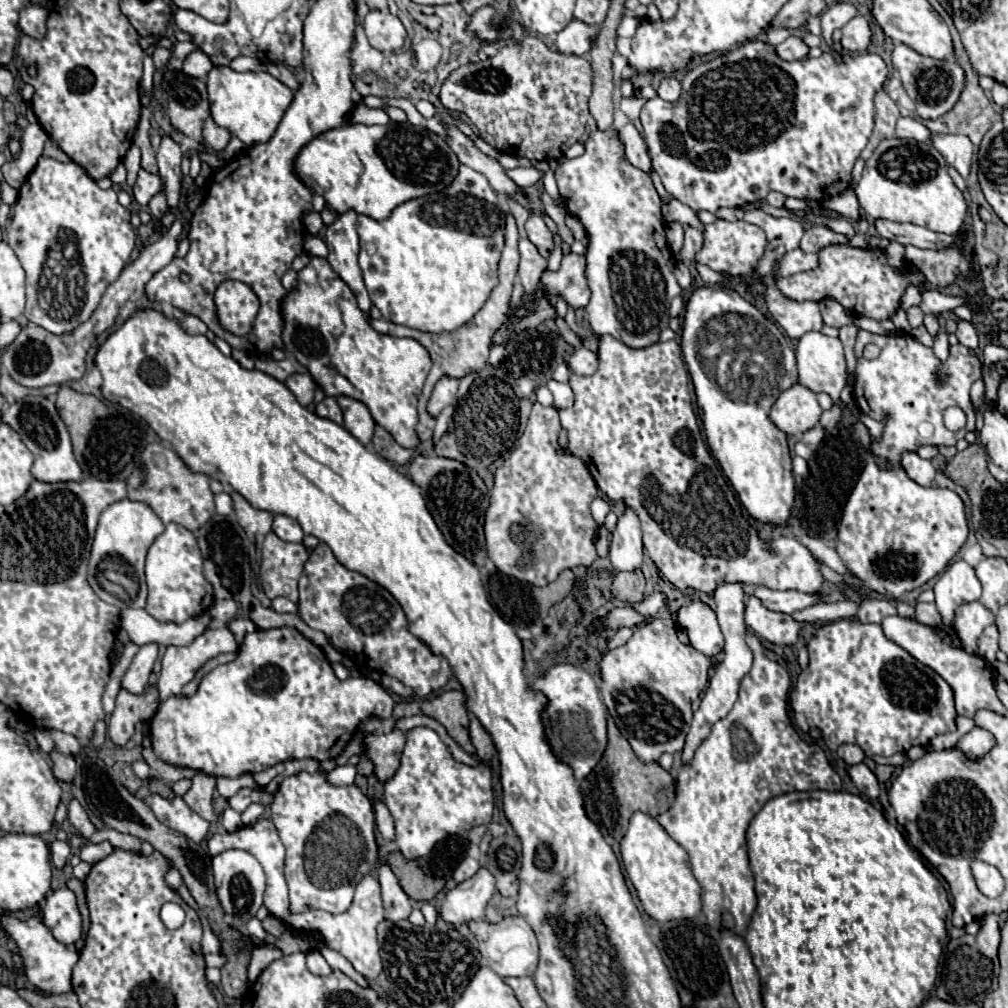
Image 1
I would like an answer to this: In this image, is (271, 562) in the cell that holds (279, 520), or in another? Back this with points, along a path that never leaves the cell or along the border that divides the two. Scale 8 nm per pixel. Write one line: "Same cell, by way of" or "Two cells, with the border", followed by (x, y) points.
Two cells, with the border (271, 532), (274, 532), (280, 539), (282, 539), (282, 541), (287, 541), (290, 543), (302, 543)

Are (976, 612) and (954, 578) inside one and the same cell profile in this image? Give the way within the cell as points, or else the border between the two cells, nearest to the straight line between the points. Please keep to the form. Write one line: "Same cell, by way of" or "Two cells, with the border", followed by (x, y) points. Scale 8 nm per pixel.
Two cells, with the border (952, 631), (956, 611), (966, 603), (979, 601)

